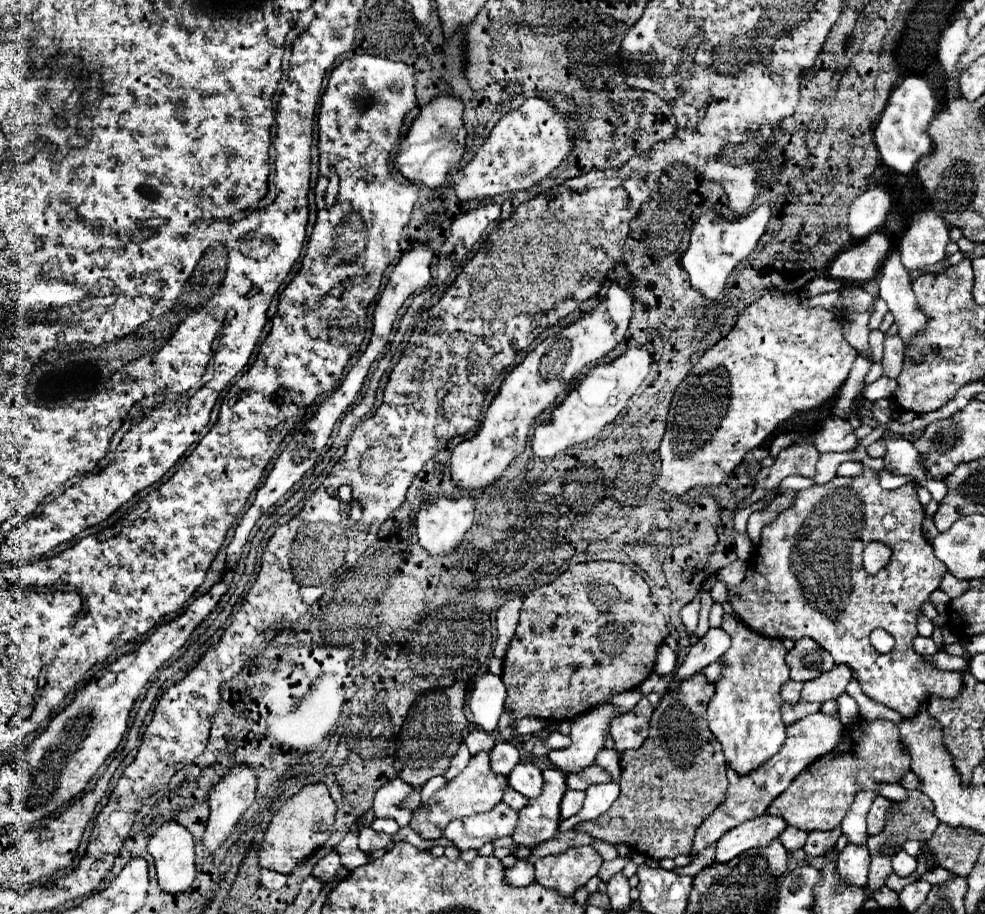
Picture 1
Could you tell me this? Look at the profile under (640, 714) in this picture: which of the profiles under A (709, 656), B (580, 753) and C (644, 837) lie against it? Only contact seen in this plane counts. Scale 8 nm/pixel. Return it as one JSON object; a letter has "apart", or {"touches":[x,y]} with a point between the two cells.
{"A":"apart","B":{"touches":[613,722]},"C":{"touches":[645,738]}}

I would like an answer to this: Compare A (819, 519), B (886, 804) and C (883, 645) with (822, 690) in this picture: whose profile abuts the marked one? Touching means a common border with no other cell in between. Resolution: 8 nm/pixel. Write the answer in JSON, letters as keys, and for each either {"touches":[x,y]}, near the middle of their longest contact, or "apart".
{"A":{"touches":[847,665]},"B":"apart","C":"apart"}

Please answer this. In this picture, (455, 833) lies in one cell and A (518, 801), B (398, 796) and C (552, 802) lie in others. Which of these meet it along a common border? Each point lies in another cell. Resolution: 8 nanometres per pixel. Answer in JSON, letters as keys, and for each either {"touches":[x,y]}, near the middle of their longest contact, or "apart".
{"A":{"touches":[509,806]},"B":"apart","C":{"touches":[518,824]}}

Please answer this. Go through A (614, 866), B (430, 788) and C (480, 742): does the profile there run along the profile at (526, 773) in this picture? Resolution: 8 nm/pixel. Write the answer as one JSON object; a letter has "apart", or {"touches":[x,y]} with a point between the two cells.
{"A":"apart","B":"apart","C":"apart"}

